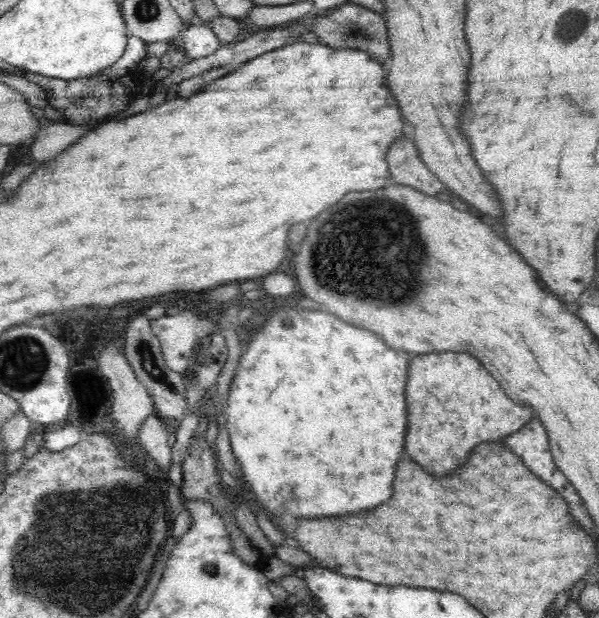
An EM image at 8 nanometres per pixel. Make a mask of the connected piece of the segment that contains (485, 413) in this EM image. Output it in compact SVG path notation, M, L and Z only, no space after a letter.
M426 353L412 356L408 371L408 387L406 387L406 403L408 403L408 435L406 435L406 453L414 459L422 469L436 477L450 475L458 471L472 455L474 447L486 441L496 441L500 437L508 437L522 429L534 417L530 407L518 406L506 397L502 387L490 373L468 353Z

